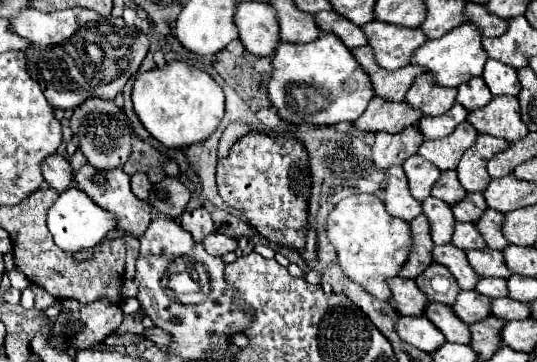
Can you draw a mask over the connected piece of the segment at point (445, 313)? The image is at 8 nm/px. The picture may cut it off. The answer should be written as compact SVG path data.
M430 302L426 308L426 318L446 336L448 342L470 344L470 326L464 324L450 306L440 302Z

